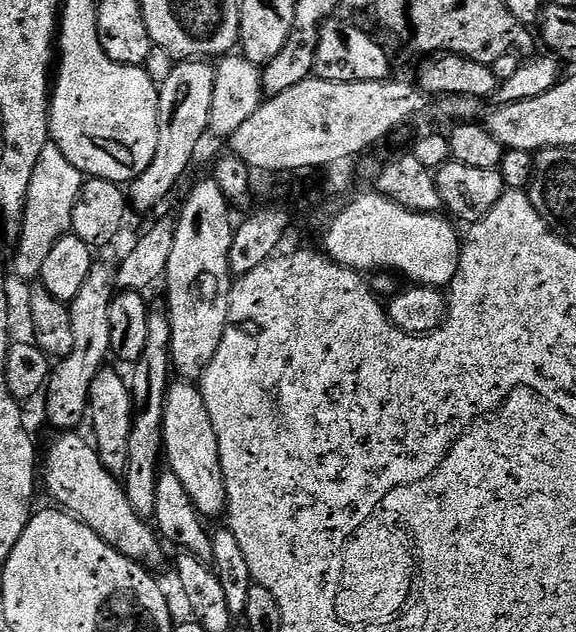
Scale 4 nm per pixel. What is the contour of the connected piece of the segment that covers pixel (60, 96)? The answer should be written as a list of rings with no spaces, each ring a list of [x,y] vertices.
[[[94,25],[88,28],[66,27],[61,31],[61,54],[57,59],[57,74],[51,93],[51,138],[54,146],[59,147],[84,176],[108,179],[120,185],[130,184],[145,173],[157,150],[157,84],[143,67],[121,65],[107,56],[105,49],[101,49],[99,30]]]

